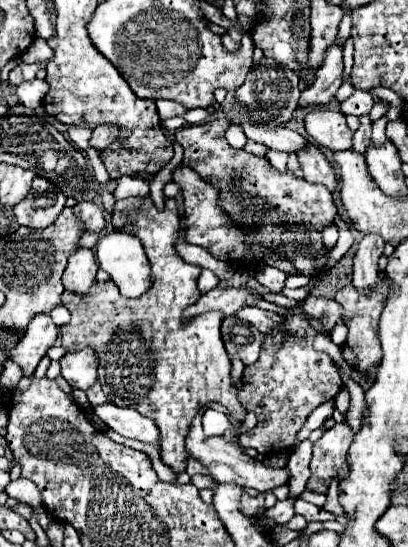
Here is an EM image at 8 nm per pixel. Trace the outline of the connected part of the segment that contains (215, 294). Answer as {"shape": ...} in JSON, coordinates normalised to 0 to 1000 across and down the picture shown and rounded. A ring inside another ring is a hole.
{"shape":[[[593,525],[593,528],[520,528],[510,539],[495,539],[475,558],[466,558],[451,569],[446,587],[466,587],[480,576],[495,576],[505,569],[529,569],[529,565],[549,580],[564,580],[603,558],[632,558],[632,563],[662,567],[691,578],[699,578],[703,569],[699,563],[647,550],[642,543],[623,539],[608,525]]]}

